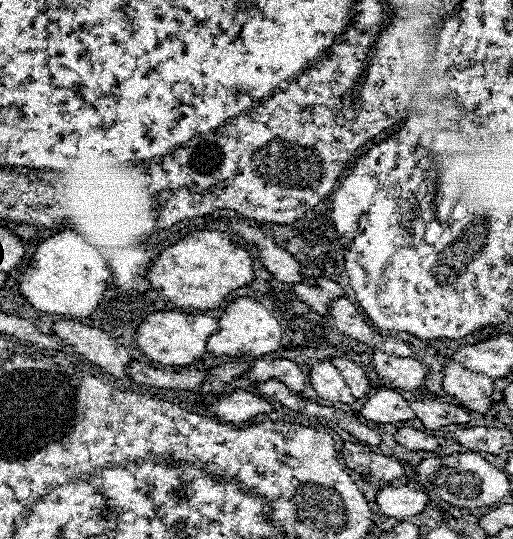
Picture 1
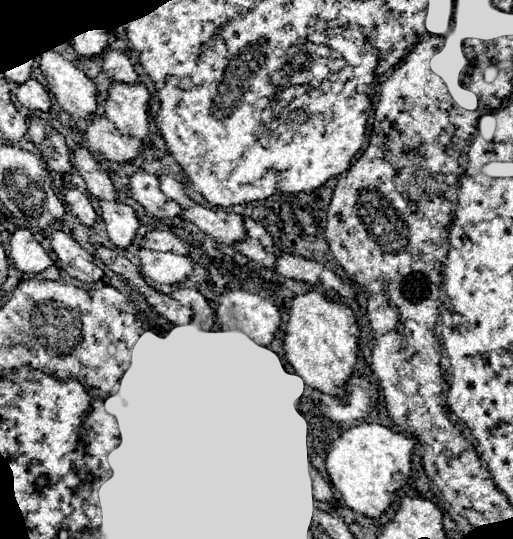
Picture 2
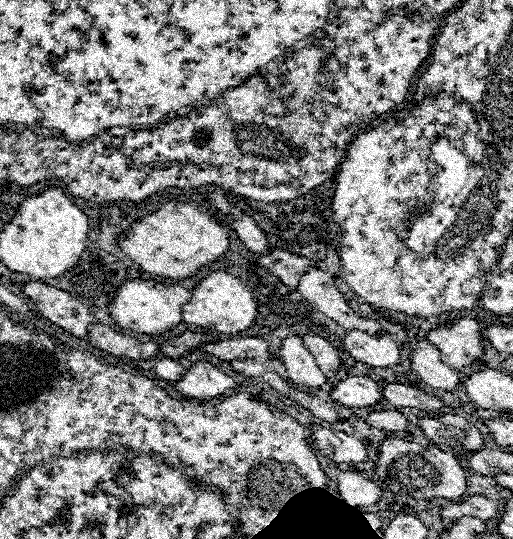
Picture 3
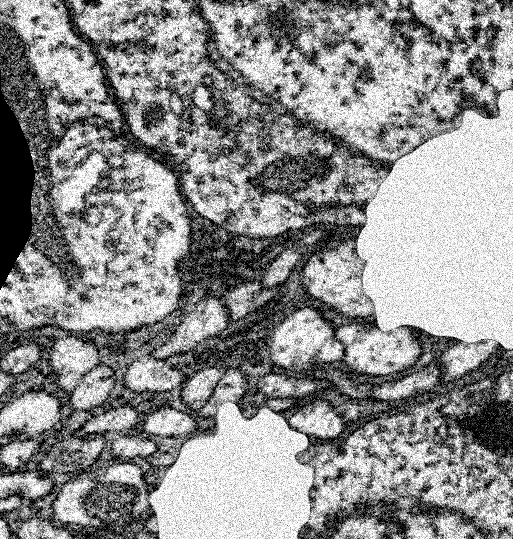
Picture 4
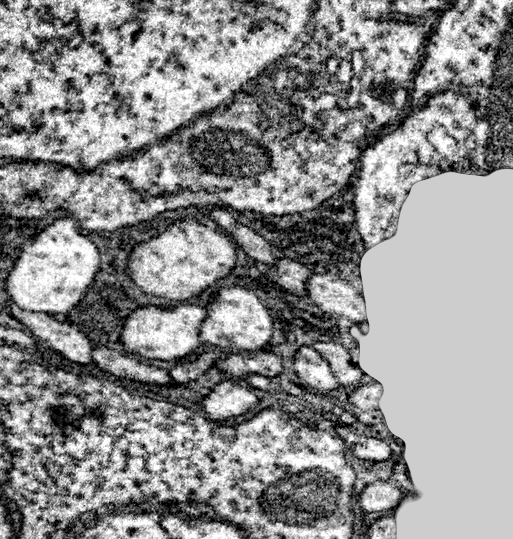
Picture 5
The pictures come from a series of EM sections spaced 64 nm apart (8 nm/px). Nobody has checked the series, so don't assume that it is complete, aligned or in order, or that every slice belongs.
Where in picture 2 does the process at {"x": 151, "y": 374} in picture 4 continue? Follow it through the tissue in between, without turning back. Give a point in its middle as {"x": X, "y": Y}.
{"x": 144, "y": 189}

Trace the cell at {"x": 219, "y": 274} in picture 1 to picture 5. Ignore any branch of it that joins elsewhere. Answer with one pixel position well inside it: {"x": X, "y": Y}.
{"x": 189, "y": 258}

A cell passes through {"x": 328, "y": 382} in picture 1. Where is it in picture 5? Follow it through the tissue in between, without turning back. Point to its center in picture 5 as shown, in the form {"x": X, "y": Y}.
{"x": 314, "y": 368}

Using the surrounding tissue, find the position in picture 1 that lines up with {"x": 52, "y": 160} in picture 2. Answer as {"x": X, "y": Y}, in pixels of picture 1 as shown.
{"x": 467, "y": 442}

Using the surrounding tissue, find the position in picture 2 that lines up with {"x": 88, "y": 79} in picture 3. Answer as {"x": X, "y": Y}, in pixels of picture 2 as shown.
{"x": 509, "y": 375}

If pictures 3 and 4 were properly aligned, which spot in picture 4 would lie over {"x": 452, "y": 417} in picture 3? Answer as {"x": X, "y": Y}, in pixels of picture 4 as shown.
{"x": 63, "y": 445}

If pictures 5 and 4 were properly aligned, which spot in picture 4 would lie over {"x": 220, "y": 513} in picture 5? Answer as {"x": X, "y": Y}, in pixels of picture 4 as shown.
{"x": 336, "y": 529}

